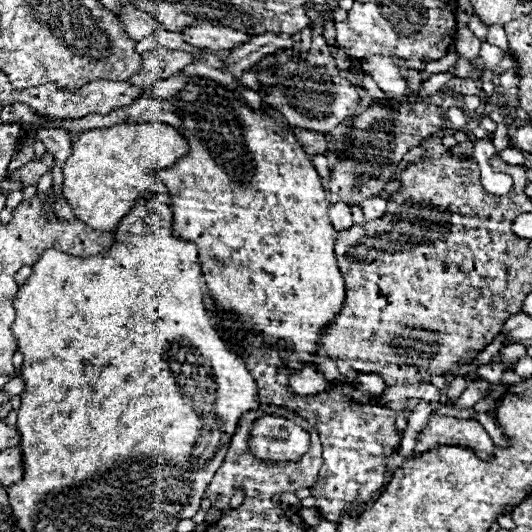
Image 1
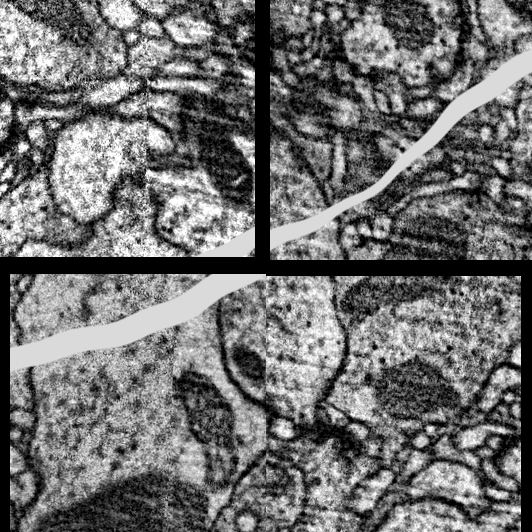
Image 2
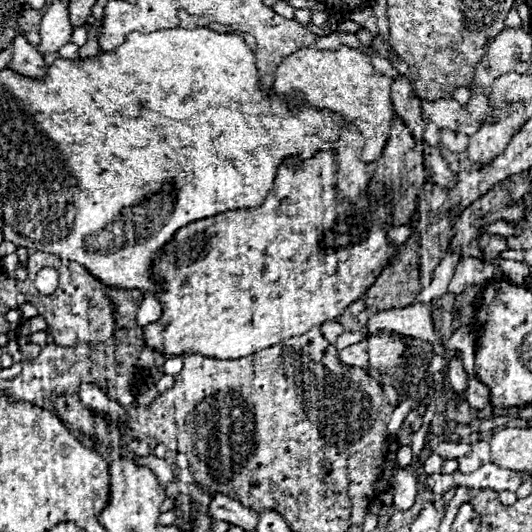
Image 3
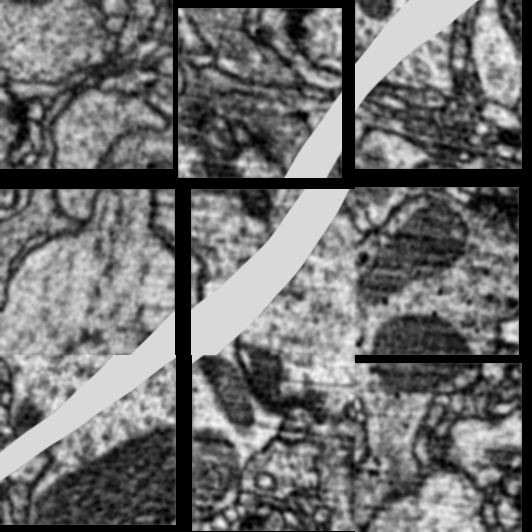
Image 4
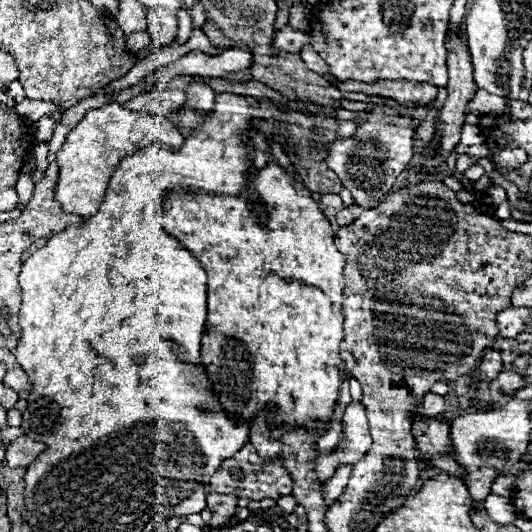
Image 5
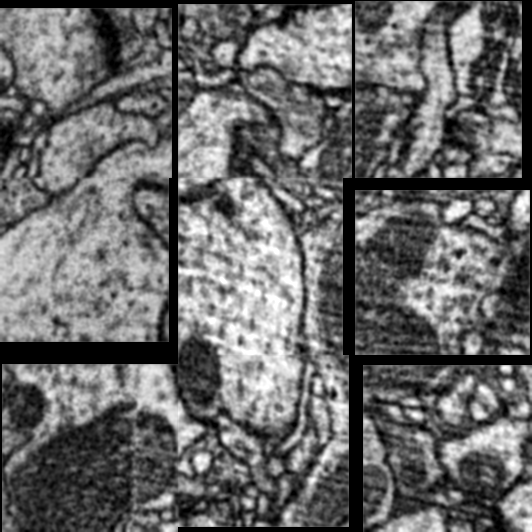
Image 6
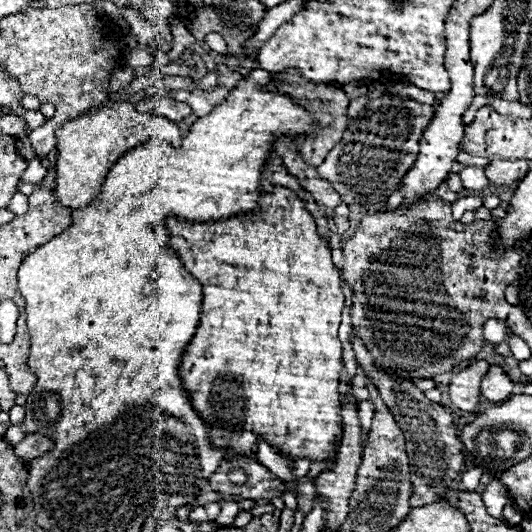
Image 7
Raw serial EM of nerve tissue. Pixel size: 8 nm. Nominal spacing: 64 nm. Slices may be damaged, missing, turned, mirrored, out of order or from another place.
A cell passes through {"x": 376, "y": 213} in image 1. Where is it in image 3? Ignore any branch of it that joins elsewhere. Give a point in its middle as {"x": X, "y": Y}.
{"x": 387, "y": 354}

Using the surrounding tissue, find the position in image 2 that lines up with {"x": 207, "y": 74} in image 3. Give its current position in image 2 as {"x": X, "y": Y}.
{"x": 70, "y": 296}

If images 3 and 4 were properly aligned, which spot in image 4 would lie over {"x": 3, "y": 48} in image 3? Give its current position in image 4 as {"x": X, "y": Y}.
{"x": 8, "y": 494}

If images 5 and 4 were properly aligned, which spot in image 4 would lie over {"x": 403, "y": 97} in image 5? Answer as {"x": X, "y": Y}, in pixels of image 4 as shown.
{"x": 406, "y": 102}

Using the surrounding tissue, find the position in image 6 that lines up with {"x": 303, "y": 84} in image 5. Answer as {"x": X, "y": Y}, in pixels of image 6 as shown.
{"x": 278, "y": 88}

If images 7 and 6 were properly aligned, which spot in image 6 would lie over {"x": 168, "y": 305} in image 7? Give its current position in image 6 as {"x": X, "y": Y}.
{"x": 136, "y": 279}

